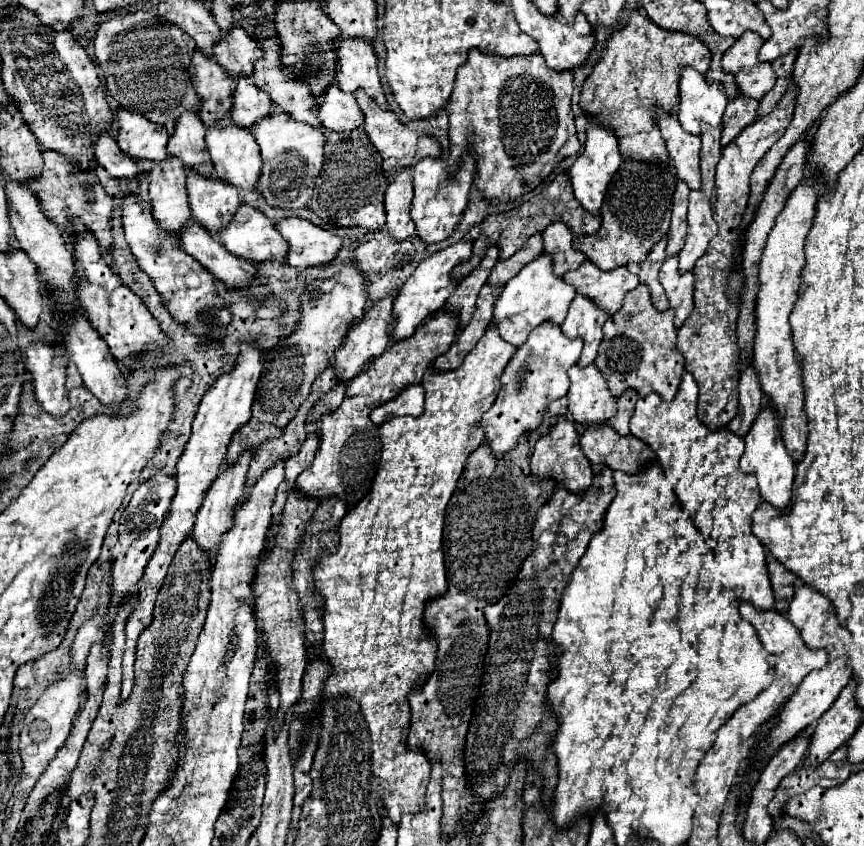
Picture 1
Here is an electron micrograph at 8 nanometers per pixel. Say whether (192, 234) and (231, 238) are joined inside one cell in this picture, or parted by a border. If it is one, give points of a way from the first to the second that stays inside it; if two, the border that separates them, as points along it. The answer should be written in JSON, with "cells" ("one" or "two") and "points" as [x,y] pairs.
{"cells":"two","points":[[215,233],[215,237],[225,246],[229,253],[254,263]]}

